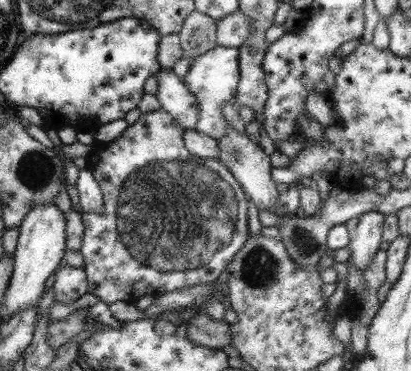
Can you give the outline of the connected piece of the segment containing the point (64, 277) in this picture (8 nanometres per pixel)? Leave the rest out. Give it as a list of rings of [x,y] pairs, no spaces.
[[[60,267],[54,274],[52,295],[54,304],[68,305],[86,293],[87,281],[83,268]]]

